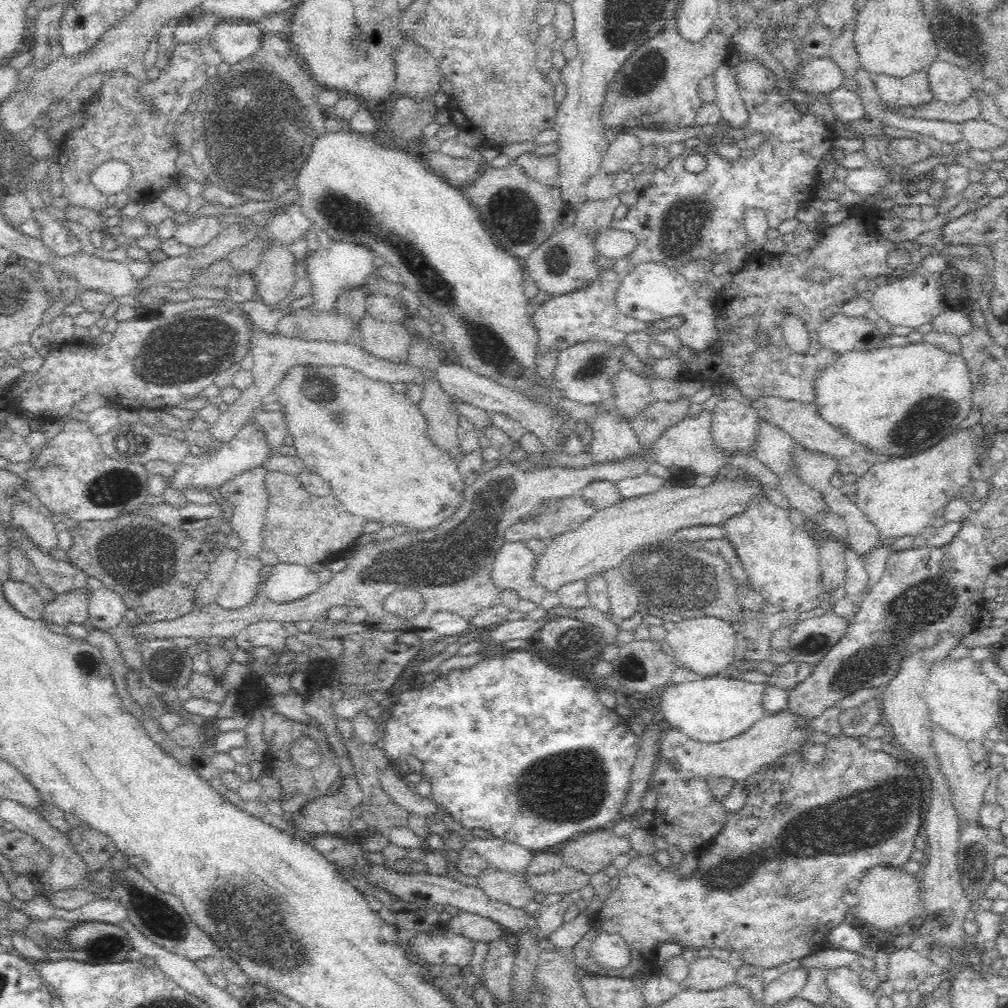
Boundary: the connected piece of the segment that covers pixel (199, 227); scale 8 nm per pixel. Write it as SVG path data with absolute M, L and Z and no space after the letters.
M210 216L191 219L188 224L176 225L172 238L178 244L184 244L192 249L210 243L219 235L219 223Z

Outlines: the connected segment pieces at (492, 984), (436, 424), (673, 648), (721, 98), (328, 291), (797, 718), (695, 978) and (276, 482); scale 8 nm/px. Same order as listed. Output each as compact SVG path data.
M496 938L489 942L489 951L483 964L485 986L492 997L506 1003L510 994L508 981L512 972L512 948L504 941L504 938Z
M426 381L422 387L423 397L419 407L427 418L431 437L457 461L465 455L456 450L460 414L449 404L450 397L442 392L436 381Z
M701 615L696 618L683 618L677 622L662 642L677 666L686 668L700 677L708 677L720 675L731 665L736 657L737 633L732 623L712 615Z
M726 64L715 70L715 92L712 97L718 105L722 121L730 127L744 129L747 126L749 112L739 93L735 76Z
M322 230L316 231L320 246L309 258L307 276L310 277L313 286L313 308L319 310L330 310L334 308L336 294L342 288L350 286L361 286L364 278L372 274L375 269L373 266L374 255L372 251L352 243L334 241L329 238Z
M786 706L780 711L766 714L743 733L717 744L698 742L677 728L668 728L660 739L659 755L670 759L684 778L699 776L705 779L708 774L719 774L731 778L735 783L742 783L758 770L778 762L780 758L802 754L802 748L810 744L810 741L815 743L814 736L818 731L814 730L812 720Z
M698 957L690 963L689 977L683 988L710 991L720 990L736 983L736 969L726 960L716 957Z
M268 470L264 474L264 488L268 496L268 504L266 504L264 512L264 522L262 522L262 537L264 537L264 550L275 554L279 558L279 562L286 564L299 564L310 567L312 564L329 563L330 561L341 558L346 548L351 548L356 542L364 528L364 524L368 522L365 516L352 514L347 510L336 496L316 495L303 487L294 475L280 471Z

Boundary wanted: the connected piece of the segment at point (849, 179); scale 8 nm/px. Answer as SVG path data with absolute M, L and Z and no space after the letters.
M868 165L861 168L848 169L846 172L846 177L844 178L845 188L856 194L860 195L862 198L866 198L869 195L879 193L883 185L887 181L887 176L891 173L889 170L879 166L879 165Z

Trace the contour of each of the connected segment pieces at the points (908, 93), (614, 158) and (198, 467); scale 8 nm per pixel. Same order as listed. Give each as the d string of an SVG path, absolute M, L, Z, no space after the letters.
M924 70L901 76L878 74L874 76L873 85L878 96L890 109L917 108L933 100Z
M636 132L620 133L610 136L606 152L598 164L598 170L609 175L628 171L632 164L639 162L641 144Z
M244 425L232 440L228 440L215 453L190 454L176 468L176 472L169 478L180 491L188 484L193 484L203 490L207 487L219 488L234 474L244 472L254 466L260 467L262 460L266 458L269 446L264 441L264 435L256 427Z

